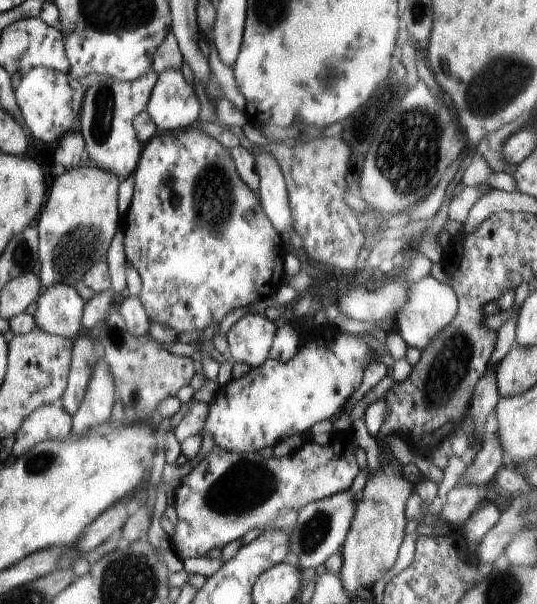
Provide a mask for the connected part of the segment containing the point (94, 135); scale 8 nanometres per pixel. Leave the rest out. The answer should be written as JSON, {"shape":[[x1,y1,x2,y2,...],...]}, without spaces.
{"shape":[[153,70,143,73,131,82,119,81,103,74,97,76,88,88,81,111,81,135,90,159,97,167,123,178,135,172,142,152,139,138,135,138,133,125,136,116,147,110,157,80,158,74]]}

